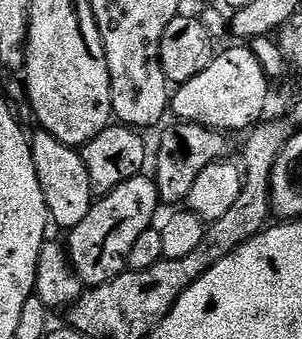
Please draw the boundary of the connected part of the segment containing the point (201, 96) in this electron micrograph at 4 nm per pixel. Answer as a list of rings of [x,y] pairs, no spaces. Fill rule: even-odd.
[[[248,46],[229,47],[225,52],[214,54],[213,60],[199,73],[199,77],[191,77],[191,81],[180,84],[171,95],[171,111],[177,114],[176,118],[182,123],[194,123],[210,127],[213,131],[230,133],[229,131],[241,131],[252,128],[258,122],[261,110],[265,107],[265,102],[269,99],[269,86],[271,80],[265,75],[262,67],[262,60],[257,60],[257,55],[253,51],[248,51]]]

